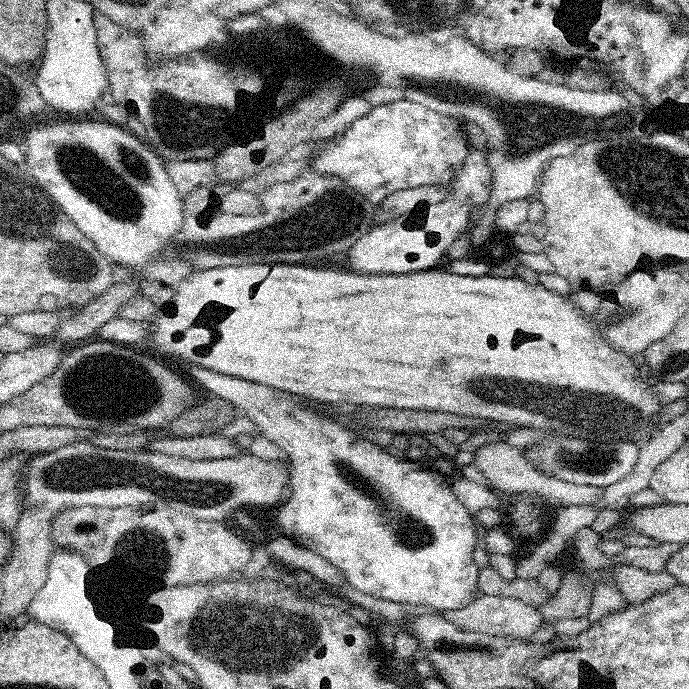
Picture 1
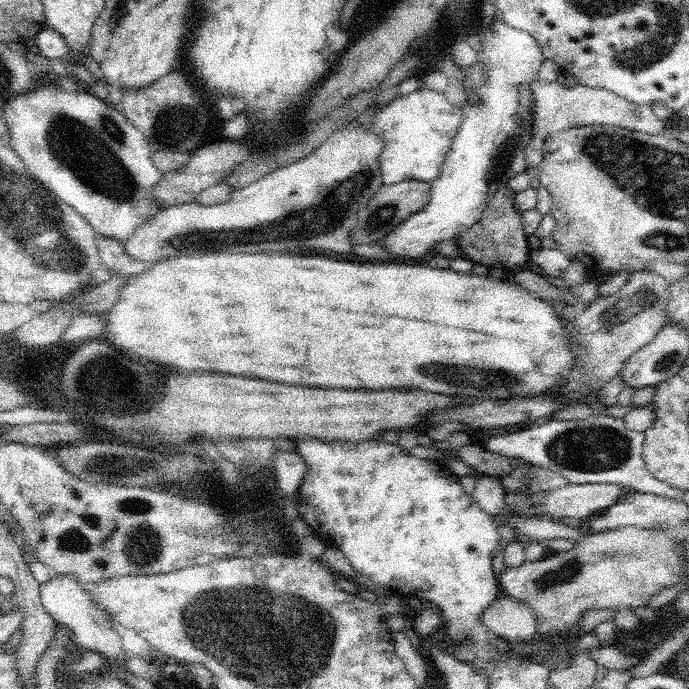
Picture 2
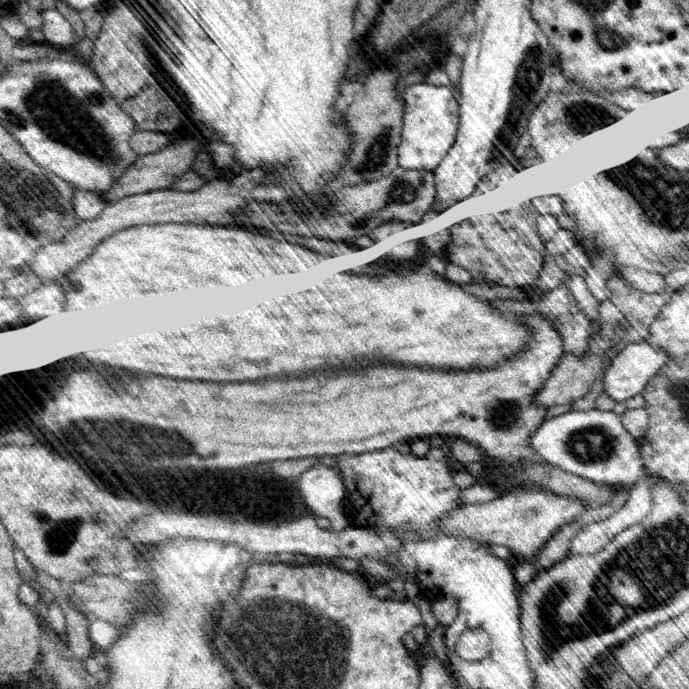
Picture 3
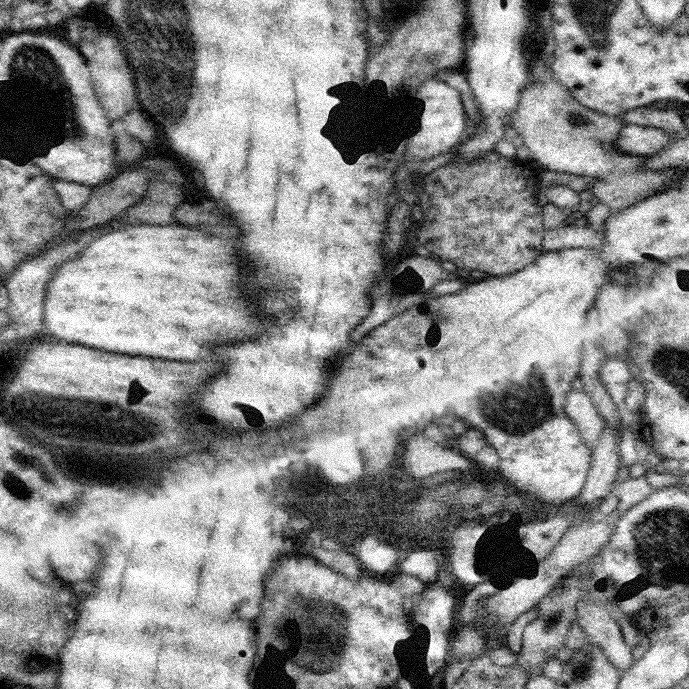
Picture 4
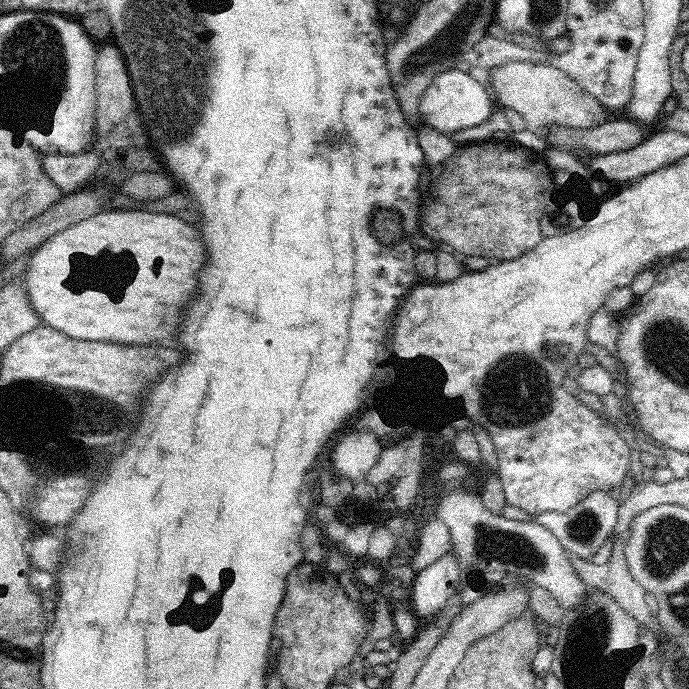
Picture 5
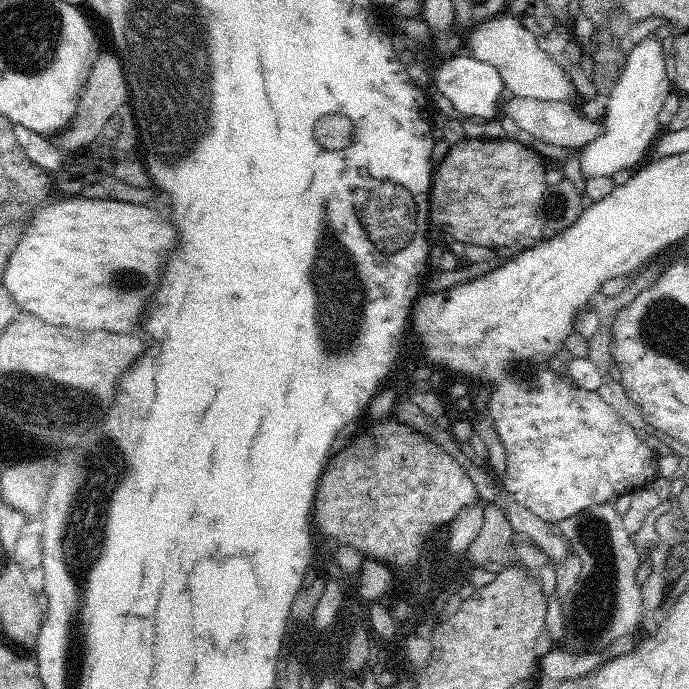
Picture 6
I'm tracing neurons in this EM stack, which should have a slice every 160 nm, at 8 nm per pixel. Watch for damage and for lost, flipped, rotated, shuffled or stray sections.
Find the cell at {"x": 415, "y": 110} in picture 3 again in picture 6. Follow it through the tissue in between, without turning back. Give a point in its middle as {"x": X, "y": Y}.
{"x": 474, "y": 89}

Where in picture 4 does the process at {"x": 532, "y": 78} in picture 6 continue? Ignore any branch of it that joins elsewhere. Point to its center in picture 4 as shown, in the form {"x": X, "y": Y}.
{"x": 563, "y": 137}

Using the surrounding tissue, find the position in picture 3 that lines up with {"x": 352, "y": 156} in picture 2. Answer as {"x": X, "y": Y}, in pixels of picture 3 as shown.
{"x": 350, "y": 151}

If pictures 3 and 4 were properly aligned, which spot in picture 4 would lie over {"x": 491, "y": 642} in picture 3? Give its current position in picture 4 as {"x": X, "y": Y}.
{"x": 491, "y": 622}

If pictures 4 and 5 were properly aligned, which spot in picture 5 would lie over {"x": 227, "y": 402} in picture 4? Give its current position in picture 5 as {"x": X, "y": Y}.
{"x": 233, "y": 399}

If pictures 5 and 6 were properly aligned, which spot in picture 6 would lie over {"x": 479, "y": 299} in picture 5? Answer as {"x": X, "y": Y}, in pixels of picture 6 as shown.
{"x": 479, "y": 299}

